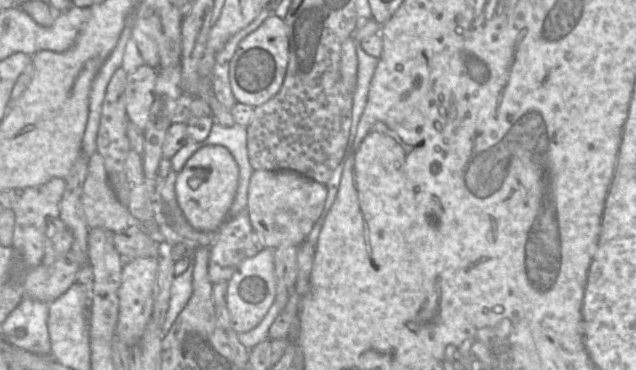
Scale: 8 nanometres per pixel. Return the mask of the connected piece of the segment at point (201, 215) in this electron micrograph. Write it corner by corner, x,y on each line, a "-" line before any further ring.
220,145
199,148
176,174
175,195
179,210
189,225
215,232
223,225
238,187
239,168
231,153

